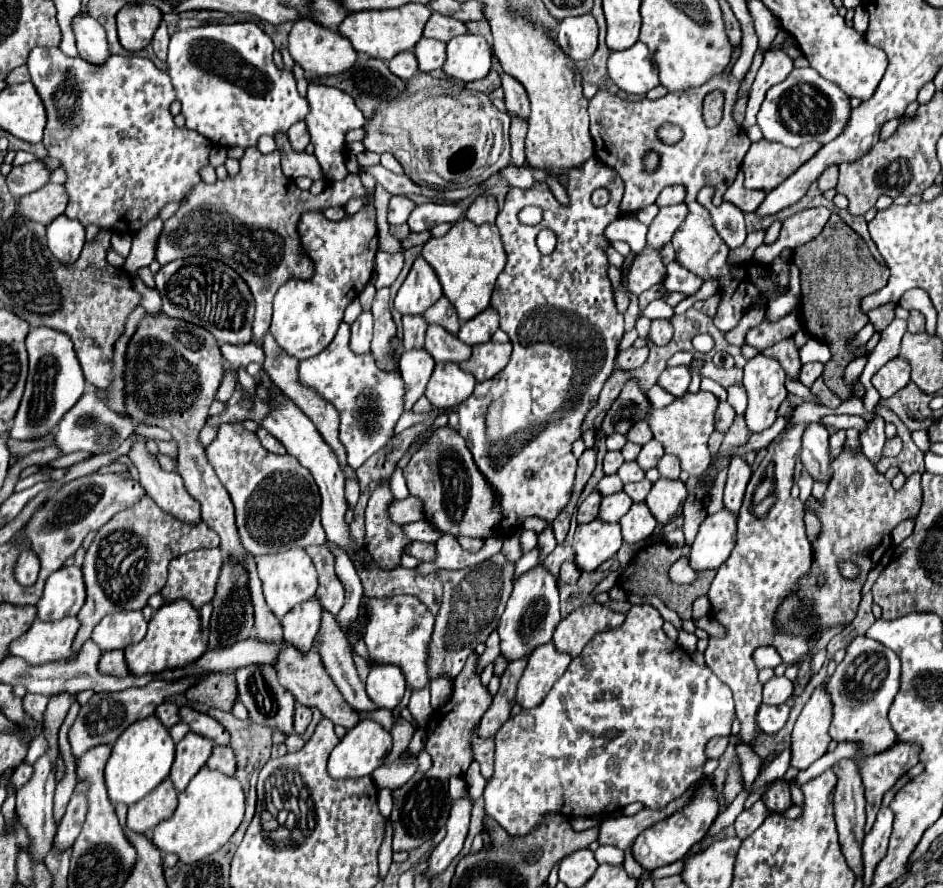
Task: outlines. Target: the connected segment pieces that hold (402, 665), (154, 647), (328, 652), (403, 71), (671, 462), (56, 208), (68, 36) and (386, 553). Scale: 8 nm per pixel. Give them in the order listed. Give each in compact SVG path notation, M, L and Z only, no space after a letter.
M393 595L393 597L365 597L363 603L365 625L365 645L369 661L373 665L397 665L411 691L419 691L429 685L429 641L435 627L435 617L429 609L413 595Z
M175 601L163 605L151 617L149 631L141 643L125 647L125 661L133 677L145 677L145 675L155 677L157 673L161 675L163 671L191 665L195 657L199 659L203 653L205 653L205 641L201 637L199 611L195 611L189 601Z
M323 611L321 615L321 627L317 633L317 651L321 655L325 671L329 673L329 677L333 679L333 683L339 687L341 695L353 709L357 711L377 709L375 703L369 701L365 685L357 677L351 659L351 647L347 639L343 639L339 623L329 611Z
M403 51L397 53L391 61L389 61L389 69L401 77L401 79L411 79L413 73L417 71L417 59L413 55L413 51Z
M663 455L657 469L659 469L659 475L665 479L679 479L679 473L681 473L679 459L671 457L671 455Z
M47 183L45 187L21 197L17 213L29 217L31 221L49 225L57 215L63 213L65 205L67 205L67 195L63 193L63 185Z
M67 27L67 29L63 29L63 39L61 39L59 49L61 49L65 55L71 55L71 57L75 57L75 55L77 55L75 37L73 37L73 33L71 33L71 29L69 29L69 27Z
M383 483L371 495L365 511L365 525L367 525L365 547L373 555L373 559L385 569L399 565L401 551L409 543L401 527L389 519L389 513L387 513L389 501L393 501L393 495L389 489L389 483Z

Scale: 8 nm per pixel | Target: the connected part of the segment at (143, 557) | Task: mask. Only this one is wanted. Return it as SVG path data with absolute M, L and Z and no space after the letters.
M143 497L139 505L133 505L131 509L125 509L117 513L107 525L103 525L91 547L85 553L83 561L83 579L87 587L87 599L81 611L77 613L77 619L81 621L81 627L77 631L77 637L73 641L73 653L77 653L83 643L91 637L93 627L109 613L119 611L131 611L131 609L143 609L147 605L147 599L161 591L161 587L167 581L167 565L173 557L179 557L187 551L195 551L201 547L217 547L219 537L207 529L205 523L201 525L183 525L181 521L175 521L175 517L163 513L151 497Z

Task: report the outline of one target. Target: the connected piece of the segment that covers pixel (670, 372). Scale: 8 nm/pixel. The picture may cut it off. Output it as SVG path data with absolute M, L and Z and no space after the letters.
M671 367L665 369L659 377L659 385L665 387L669 393L673 393L675 397L681 397L687 393L691 383L691 371L689 367Z

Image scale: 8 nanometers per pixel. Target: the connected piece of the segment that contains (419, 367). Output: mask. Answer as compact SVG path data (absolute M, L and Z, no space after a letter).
M425 349L405 351L401 355L399 371L405 381L405 411L411 411L413 403L423 395L433 367L435 361Z

